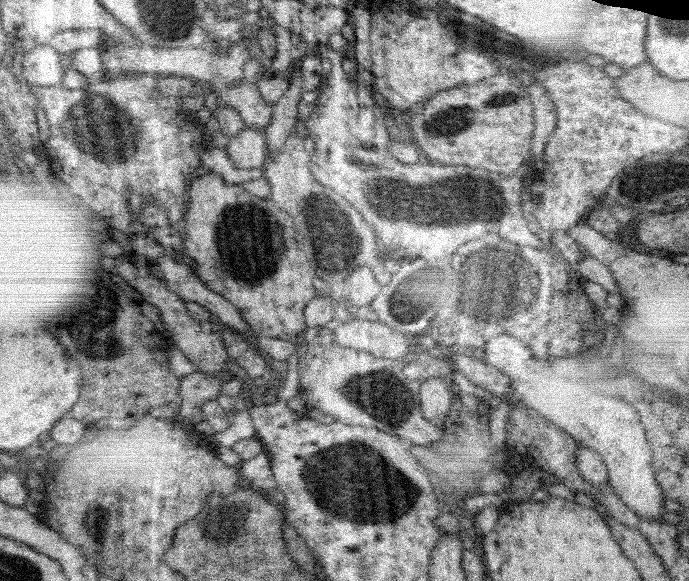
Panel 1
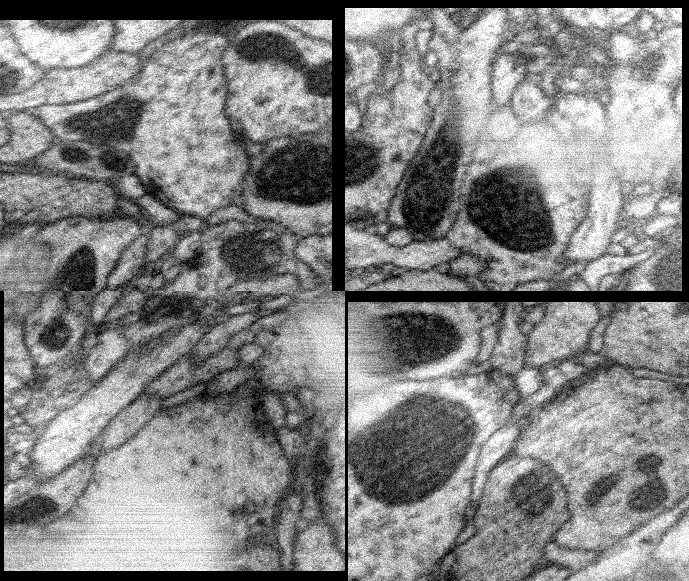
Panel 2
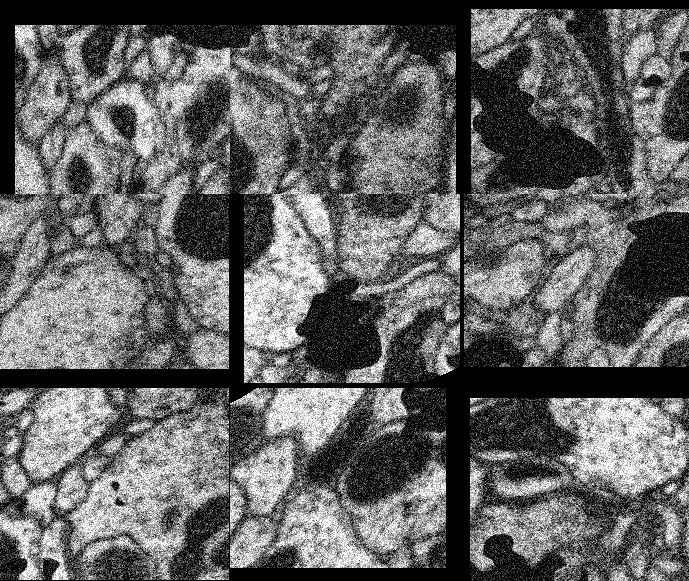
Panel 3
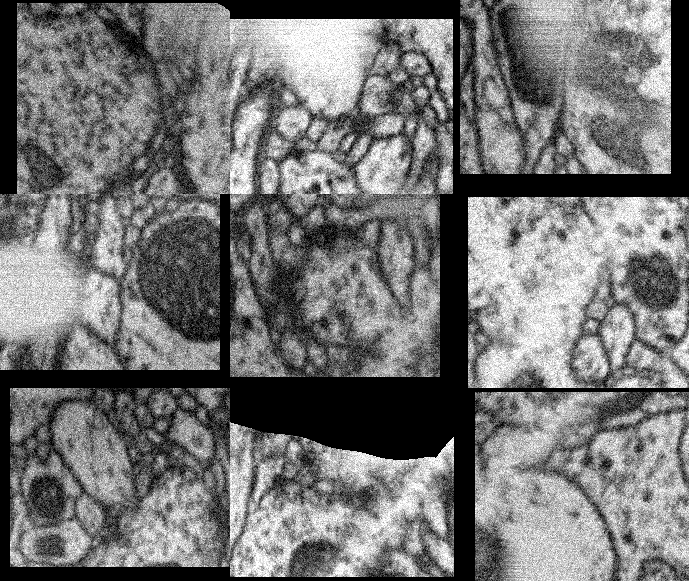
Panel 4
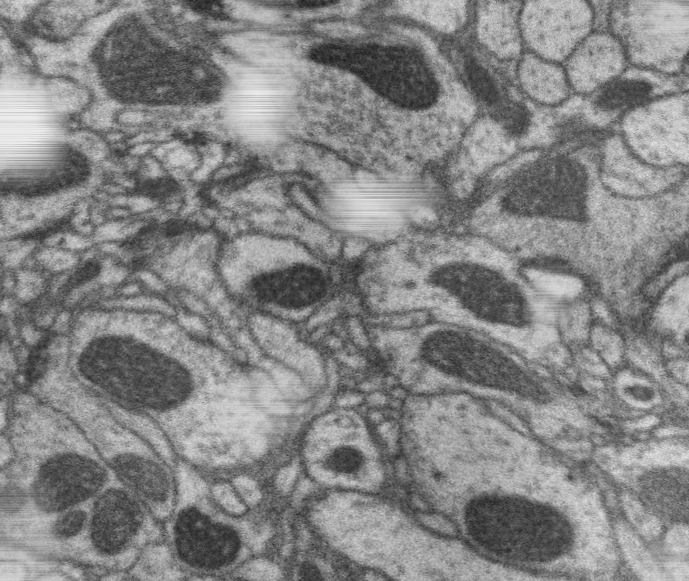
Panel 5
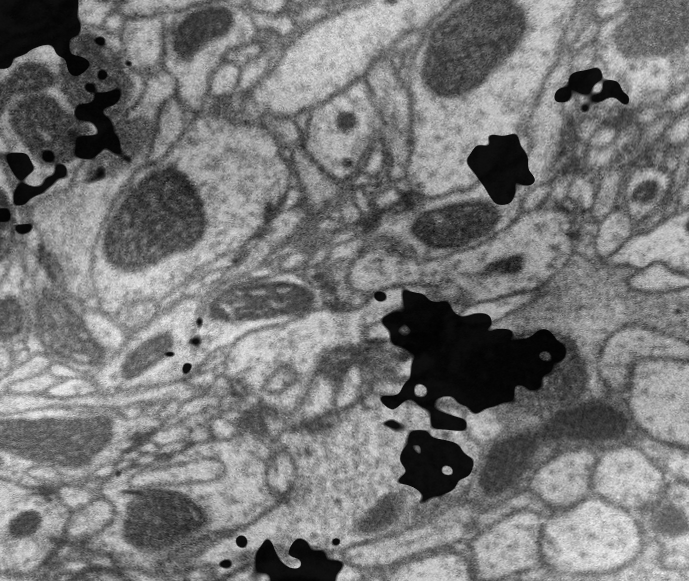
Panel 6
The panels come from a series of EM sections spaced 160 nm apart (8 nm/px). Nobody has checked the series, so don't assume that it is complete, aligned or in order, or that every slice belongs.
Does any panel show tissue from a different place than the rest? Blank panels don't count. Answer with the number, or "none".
4

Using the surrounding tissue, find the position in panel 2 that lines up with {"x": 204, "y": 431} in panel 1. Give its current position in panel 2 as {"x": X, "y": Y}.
{"x": 571, "y": 381}

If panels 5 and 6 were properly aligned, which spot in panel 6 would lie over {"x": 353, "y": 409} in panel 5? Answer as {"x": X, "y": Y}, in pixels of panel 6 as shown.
{"x": 354, "y": 181}

